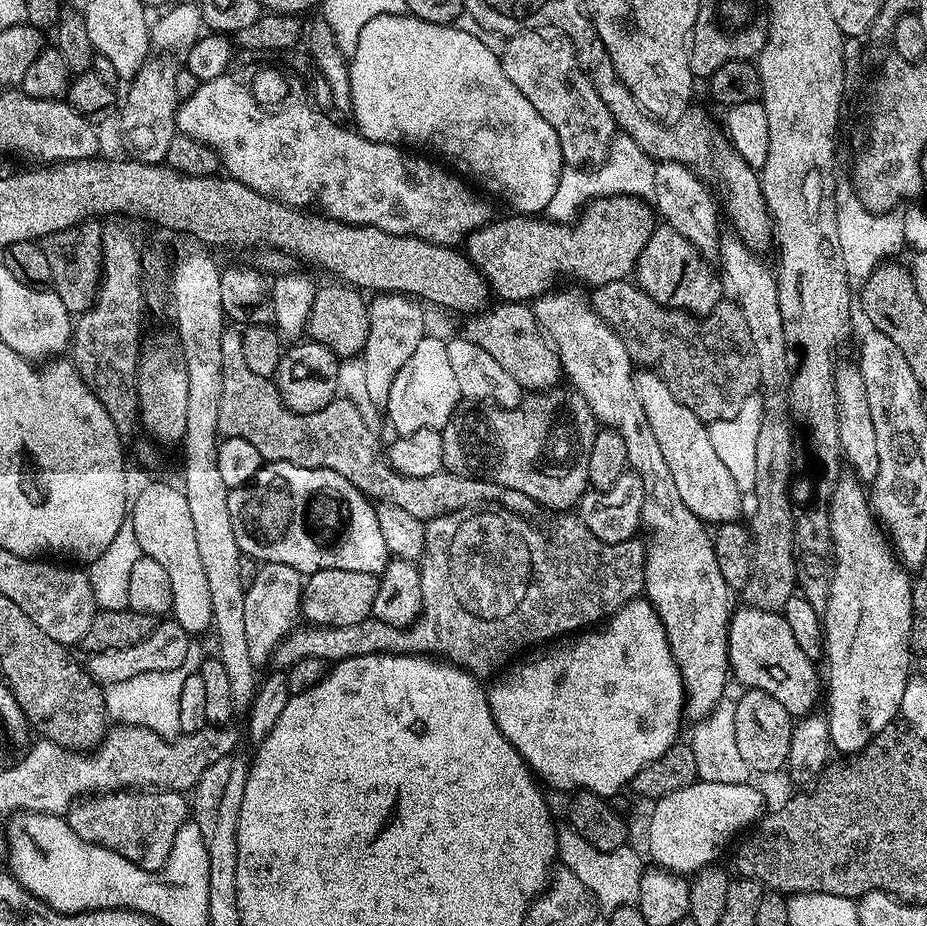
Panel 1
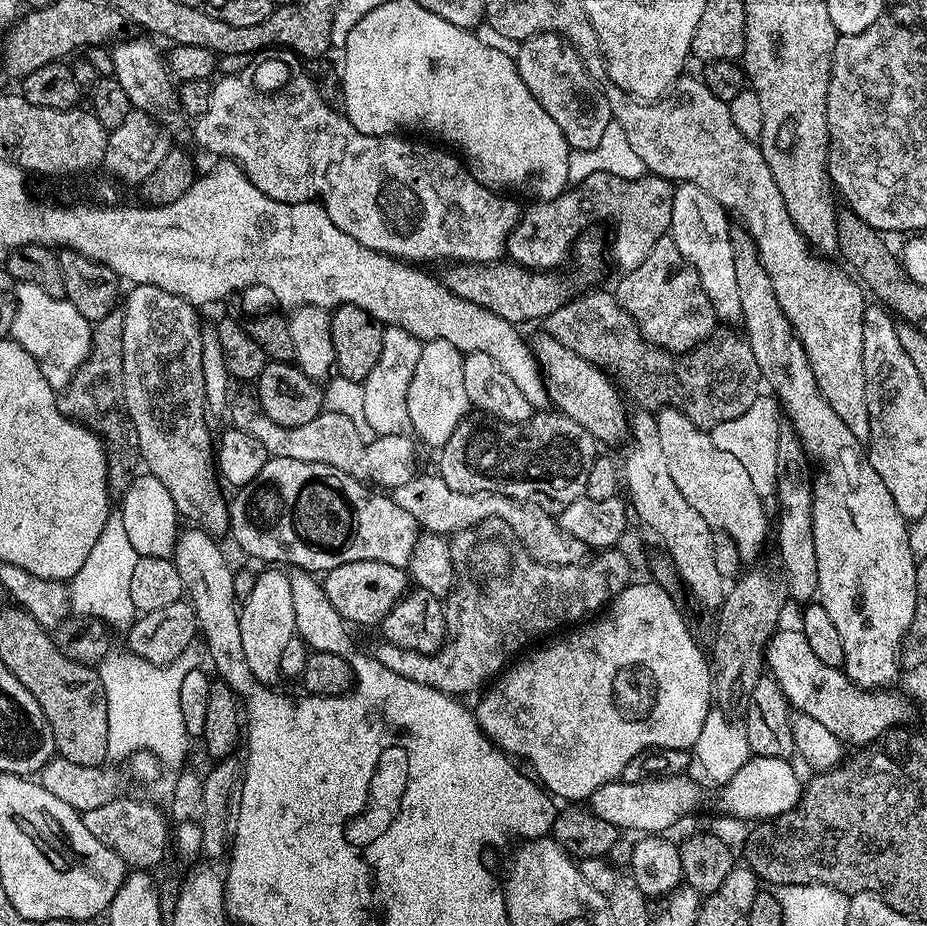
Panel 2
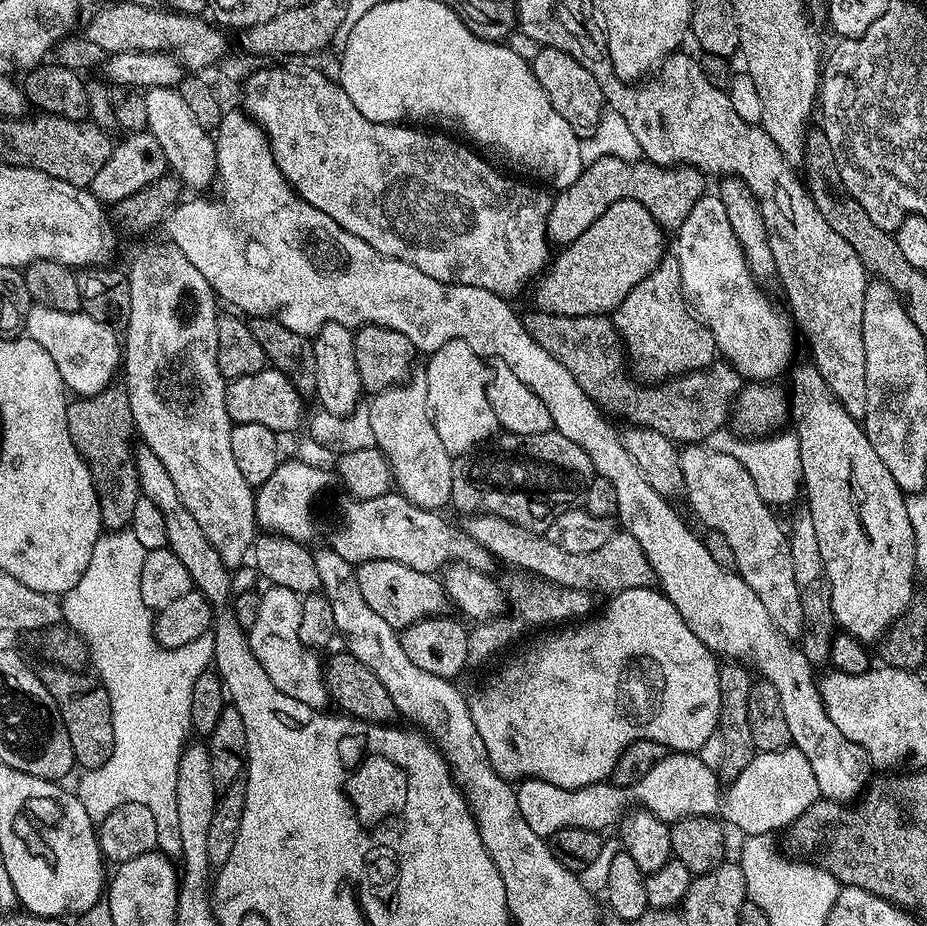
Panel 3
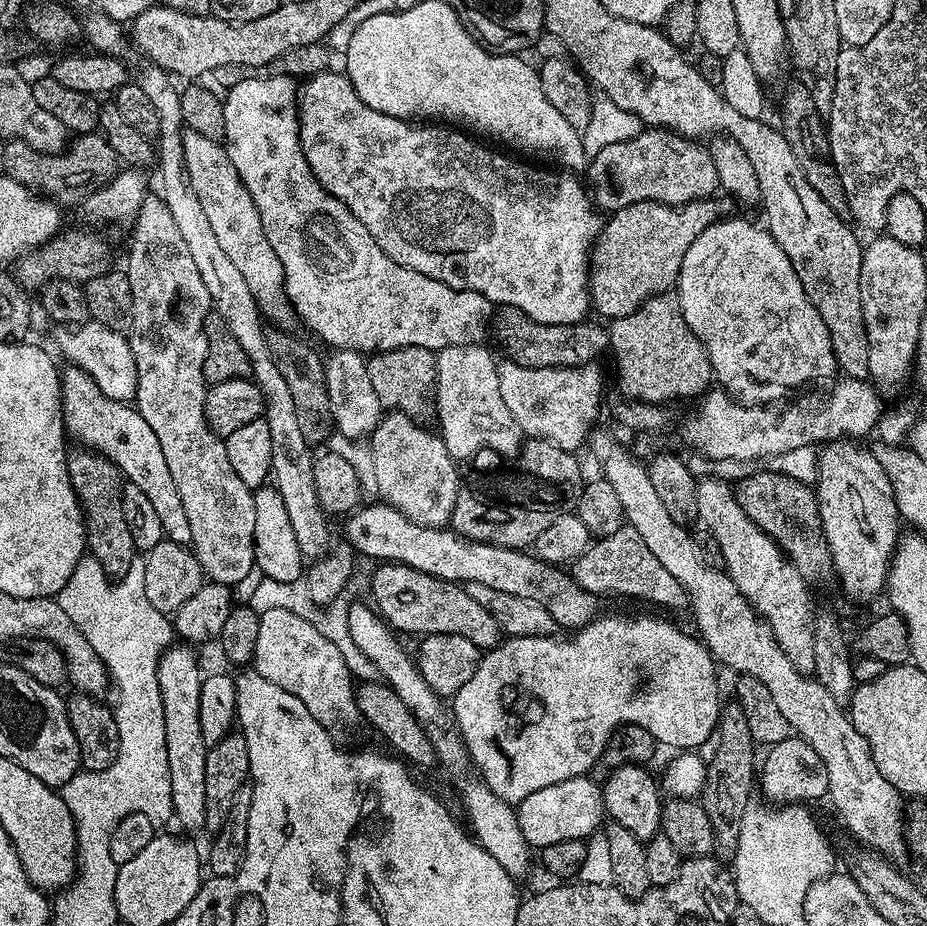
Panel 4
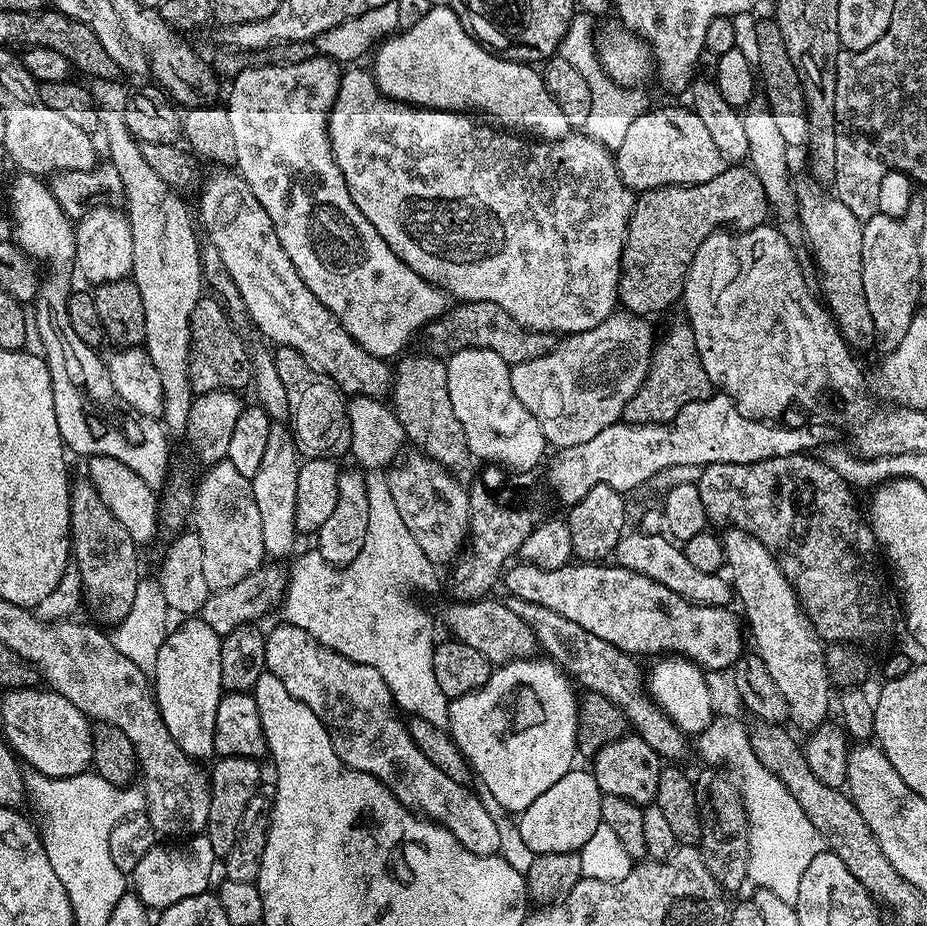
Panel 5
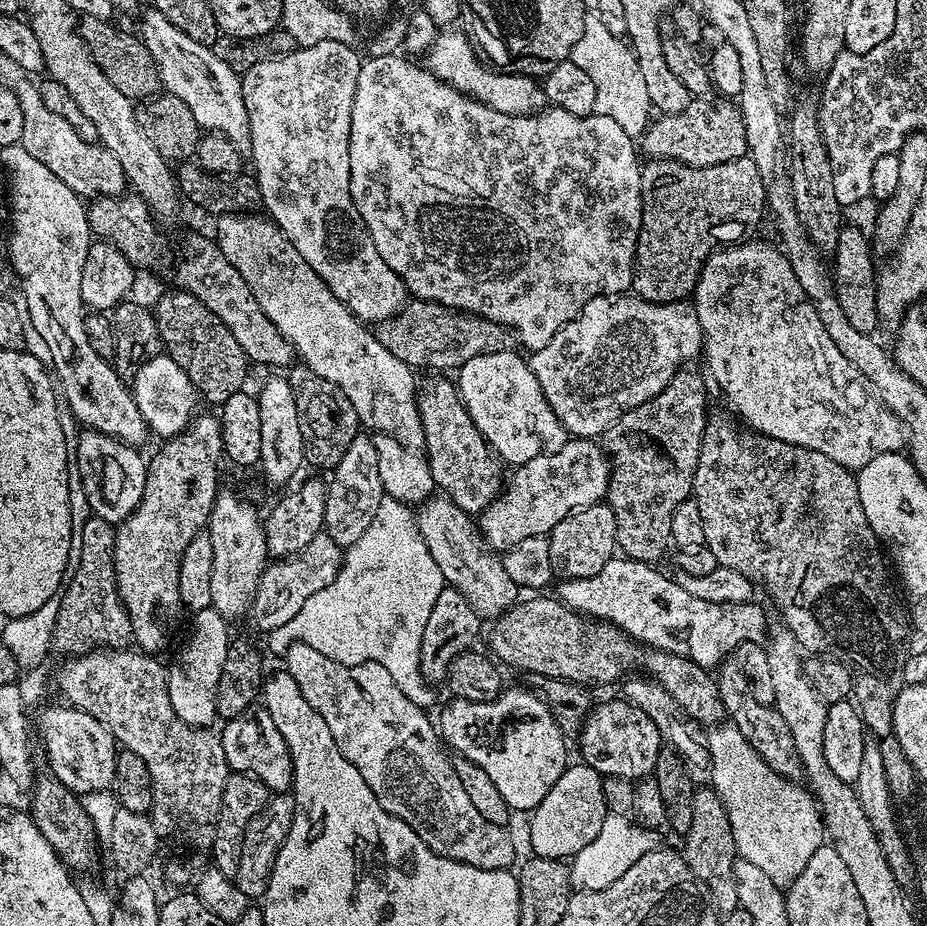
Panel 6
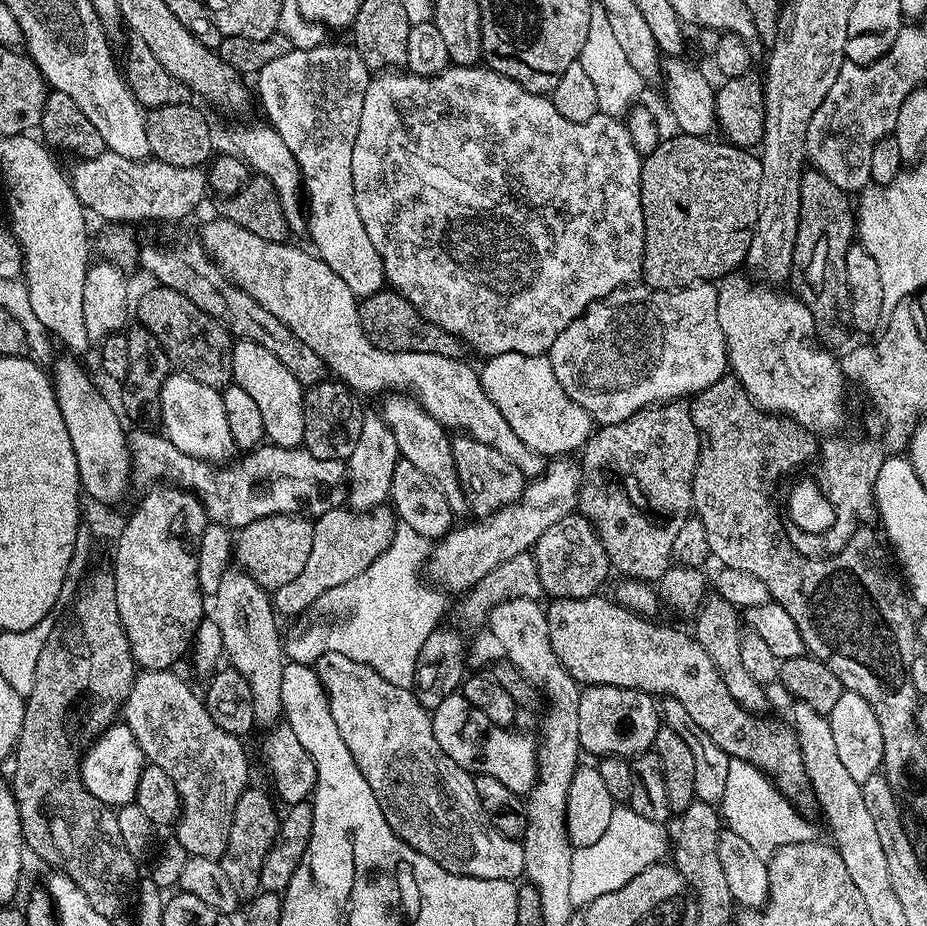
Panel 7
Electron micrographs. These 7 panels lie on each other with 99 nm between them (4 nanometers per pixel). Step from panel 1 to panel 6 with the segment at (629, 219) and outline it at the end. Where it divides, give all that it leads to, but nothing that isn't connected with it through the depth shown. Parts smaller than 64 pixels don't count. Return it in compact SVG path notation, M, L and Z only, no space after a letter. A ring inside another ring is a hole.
M692 98L686 110L678 114L657 115L643 134L643 155L654 160L677 160L695 168L734 162L748 155L746 126L743 125L739 103L732 98L712 99Z

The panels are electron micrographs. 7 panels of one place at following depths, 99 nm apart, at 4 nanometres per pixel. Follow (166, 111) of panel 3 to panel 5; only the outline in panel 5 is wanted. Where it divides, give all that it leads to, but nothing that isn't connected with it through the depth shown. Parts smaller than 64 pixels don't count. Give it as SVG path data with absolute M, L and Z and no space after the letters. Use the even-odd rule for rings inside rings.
M212 170L214 172L206 176L202 184L200 196L200 218L198 220L204 223L204 228L208 231L206 237L207 243L214 246L214 250L218 250L218 254L222 258L226 270L230 270L230 278L234 278L234 286L238 286L238 290L242 294L242 302L248 311L248 320L256 323L256 328L268 340L273 340L273 345L282 348L293 348L298 350L298 354L302 354L305 360L316 369L317 372L324 373L333 384L337 385L341 392L345 394L355 394L358 396L375 396L384 398L389 395L390 385L392 382L393 369L390 367L387 359L371 356L366 350L362 350L362 346L358 346L358 342L354 342L354 338L350 338L350 334L345 328L336 321L336 316L330 314L330 310L326 310L326 306L322 306L322 302L318 302L318 298L314 298L314 294L310 294L310 290L306 286L306 282L302 282L302 278L298 274L298 270L294 270L294 262L290 262L290 254L286 254L286 250L282 250L282 242L278 242L278 234L274 230L274 222L270 222L270 214L266 214L266 210L258 202L258 198L254 198L254 190L243 180L239 171L236 170Z

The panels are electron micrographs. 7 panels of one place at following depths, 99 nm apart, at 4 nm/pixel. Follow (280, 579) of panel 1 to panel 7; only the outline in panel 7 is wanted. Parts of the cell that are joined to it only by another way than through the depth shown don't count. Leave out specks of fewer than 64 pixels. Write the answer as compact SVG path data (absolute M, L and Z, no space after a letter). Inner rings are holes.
M328 652L318 657L314 663L314 669L316 677L319 678L320 683L324 685L328 693L330 714L334 716L334 722L338 722L338 730L342 734L342 742L346 742L346 750L350 750L358 770L362 770L362 778L366 778L366 782L370 782L370 790L374 790L374 798L378 802L386 822L390 822L390 830L394 830L394 834L398 834L398 838L402 838L402 842L406 842L414 850L418 850L418 854L426 854L426 858L438 862L438 866L442 866L442 870L446 870L450 874L458 874L466 878L478 878L479 880L519 881L524 876L523 843L520 840L511 840L510 837L503 836L492 825L491 820L489 820L478 802L476 781L473 773L467 772L462 766L458 766L458 762L454 762L454 758L450 758L442 750L442 746L438 746L438 738L434 738L429 709L421 706L416 695L412 693L412 689L392 686L380 674L371 669L370 666L362 665L361 662L354 662L353 659L334 652Z

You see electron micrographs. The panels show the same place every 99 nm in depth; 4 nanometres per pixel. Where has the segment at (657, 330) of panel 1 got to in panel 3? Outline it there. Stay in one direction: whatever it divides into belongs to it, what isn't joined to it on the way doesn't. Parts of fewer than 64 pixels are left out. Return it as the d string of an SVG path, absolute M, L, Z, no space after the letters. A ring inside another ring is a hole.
M532 310L523 321L530 338L574 374L578 386L582 386L589 398L595 400L605 413L613 412L628 420L624 422L629 425L658 430L658 434L670 438L677 445L687 446L707 442L710 434L721 431L727 425L724 423L730 420L736 397L740 395L742 377L727 362L717 362L697 372L674 376L659 386L649 386L630 371L620 331L607 315L559 316L553 312Z

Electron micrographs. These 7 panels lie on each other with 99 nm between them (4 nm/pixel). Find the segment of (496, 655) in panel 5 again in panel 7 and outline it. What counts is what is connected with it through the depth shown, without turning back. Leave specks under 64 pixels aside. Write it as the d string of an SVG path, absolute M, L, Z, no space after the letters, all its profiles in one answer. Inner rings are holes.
M604 594L578 598L577 600L553 599L546 608L550 642L562 662L562 666L581 685L605 684L630 690L650 692L657 698L667 698L682 702L686 714L714 741L729 758L749 760L754 767L767 774L769 780L787 796L793 804L812 804L814 795L808 785L808 774L803 762L796 731L791 723L780 720L764 720L763 715L748 712L726 690L726 682L718 674L718 666L710 662L710 654L691 635L679 632L676 628L666 628L662 624L651 624L641 613L633 612L613 599L607 600Z

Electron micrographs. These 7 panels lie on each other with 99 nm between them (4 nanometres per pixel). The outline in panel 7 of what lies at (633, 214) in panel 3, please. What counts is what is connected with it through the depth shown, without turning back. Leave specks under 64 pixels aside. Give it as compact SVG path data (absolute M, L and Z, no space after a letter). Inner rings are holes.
M675 135L669 140L668 137L661 139L657 148L643 157L640 165L640 201L644 219L642 280L647 287L661 290L715 281L735 273L739 269L736 267L747 261L754 222L758 218L758 186L762 182L760 157L749 149L708 136Z

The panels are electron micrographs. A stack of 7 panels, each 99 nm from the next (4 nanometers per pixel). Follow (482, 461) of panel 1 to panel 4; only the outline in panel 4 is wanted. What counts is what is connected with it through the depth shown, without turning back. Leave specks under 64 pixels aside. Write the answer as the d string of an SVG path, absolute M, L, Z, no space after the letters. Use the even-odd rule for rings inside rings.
M532 438L521 447L509 472L491 476L488 472L465 475L454 502L450 527L467 540L497 544L503 548L528 550L535 545L538 534L562 514L575 512L584 492L586 475L577 457L549 440Z

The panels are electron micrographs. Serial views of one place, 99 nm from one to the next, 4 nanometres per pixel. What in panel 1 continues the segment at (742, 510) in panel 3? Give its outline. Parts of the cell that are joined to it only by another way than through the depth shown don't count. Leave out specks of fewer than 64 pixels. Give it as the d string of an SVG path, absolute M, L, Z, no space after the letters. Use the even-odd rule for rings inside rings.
M637 371L634 386L638 390L642 410L646 410L646 422L650 422L650 430L654 430L654 439L658 441L662 458L669 467L670 478L678 488L678 498L686 502L686 506L699 520L709 525L719 526L739 521L742 493L734 478L730 478L730 470L722 466L722 458L718 458L714 445L710 443L708 425L698 418L698 414L694 414L694 410L682 406L678 398L670 394L655 371Z

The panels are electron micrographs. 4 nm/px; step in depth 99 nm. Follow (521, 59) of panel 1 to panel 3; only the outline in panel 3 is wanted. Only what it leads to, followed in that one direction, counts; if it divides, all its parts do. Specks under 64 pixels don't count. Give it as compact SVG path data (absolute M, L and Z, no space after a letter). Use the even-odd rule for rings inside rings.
M547 46L541 47L539 54L530 63L538 86L542 86L542 90L546 90L546 98L550 98L550 106L554 106L554 110L566 118L570 130L574 130L579 140L590 138L594 130L598 130L602 114L606 111L604 95L594 74L590 74L585 65L570 58L570 54Z

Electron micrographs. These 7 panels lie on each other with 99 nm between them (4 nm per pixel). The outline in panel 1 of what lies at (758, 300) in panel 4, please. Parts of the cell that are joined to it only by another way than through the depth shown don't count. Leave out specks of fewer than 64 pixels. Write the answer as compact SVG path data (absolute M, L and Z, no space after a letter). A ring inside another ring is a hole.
M661 160L656 165L654 190L651 199L656 200L657 213L681 236L685 245L691 246L705 258L715 257L720 251L722 231L720 218L716 214L716 204L708 193L709 185L693 169L673 160Z

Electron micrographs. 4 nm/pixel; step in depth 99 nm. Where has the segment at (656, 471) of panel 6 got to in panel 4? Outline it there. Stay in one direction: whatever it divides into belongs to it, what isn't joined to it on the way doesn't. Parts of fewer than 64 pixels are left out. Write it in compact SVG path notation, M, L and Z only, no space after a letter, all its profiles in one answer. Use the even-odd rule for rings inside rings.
M675 295L651 296L634 314L611 321L606 331L610 352L616 355L620 388L627 399L664 406L669 403L667 400L703 397L713 387L708 351L694 330L686 326L680 301Z

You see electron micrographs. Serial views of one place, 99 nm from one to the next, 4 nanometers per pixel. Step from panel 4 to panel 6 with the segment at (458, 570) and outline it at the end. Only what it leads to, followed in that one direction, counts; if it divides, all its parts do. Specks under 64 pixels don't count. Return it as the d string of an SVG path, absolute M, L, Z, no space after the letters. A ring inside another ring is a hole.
M613 558L590 578L563 581L558 599L585 618L614 625L638 644L673 652L709 670L719 669L742 642L767 641L770 624L764 621L764 612L756 602L702 602L702 598L694 598L690 590L683 588L679 579L671 580L658 569L640 560Z

